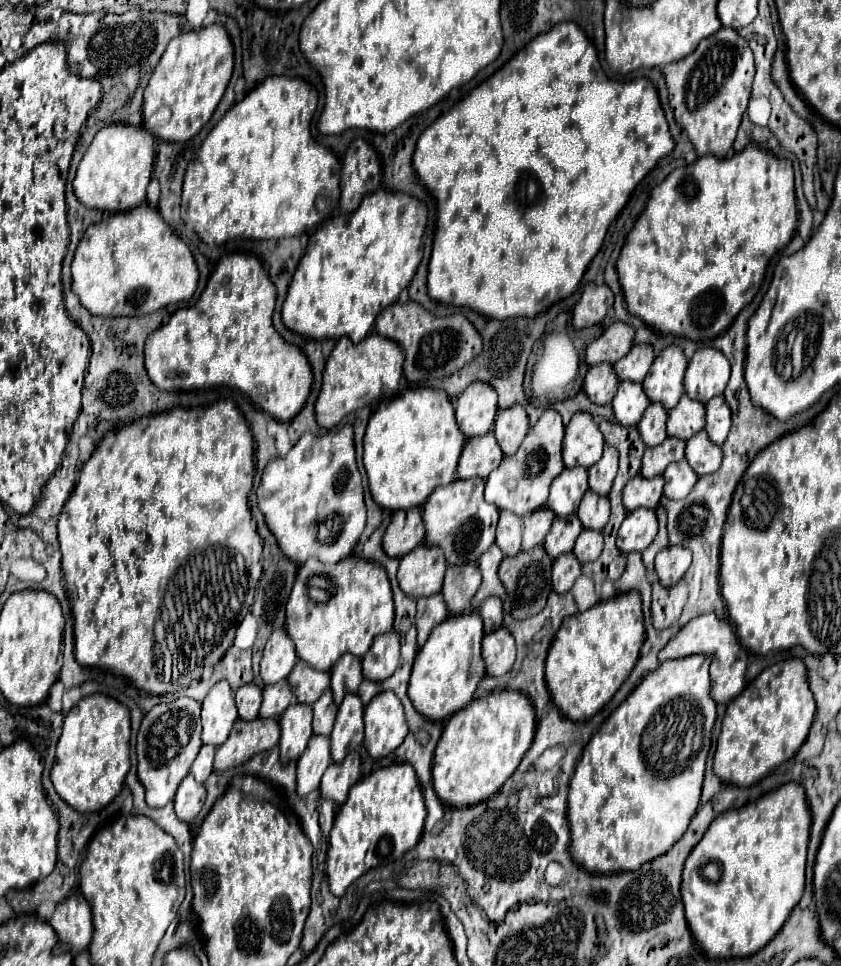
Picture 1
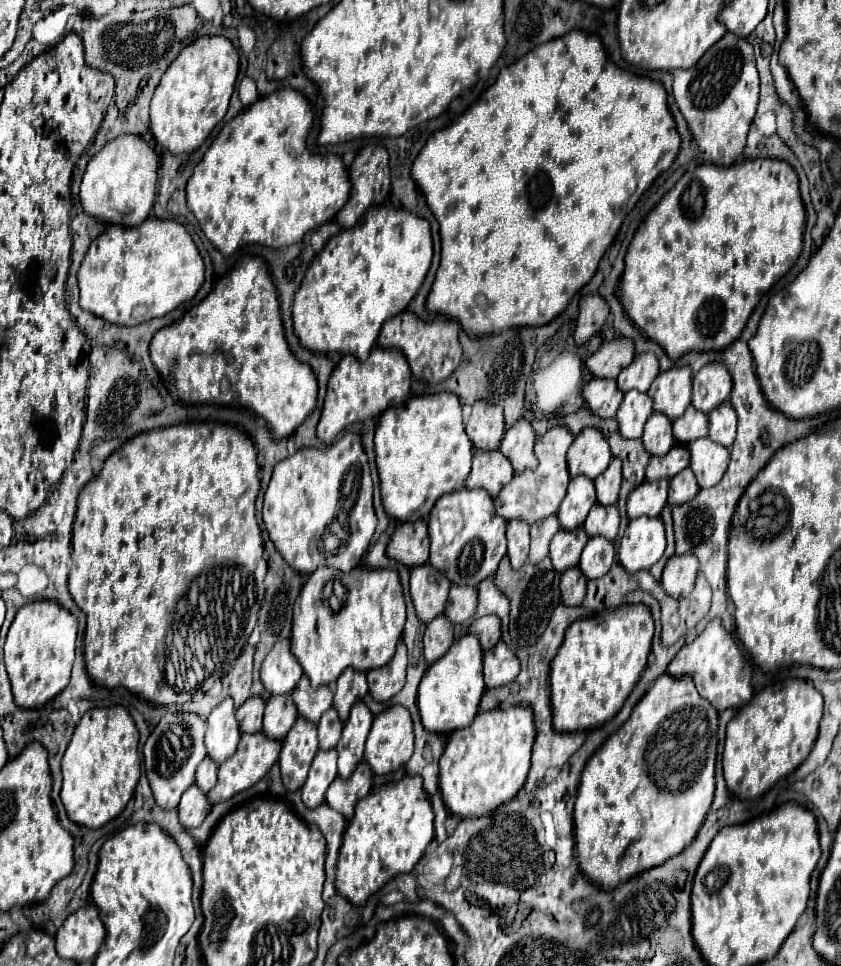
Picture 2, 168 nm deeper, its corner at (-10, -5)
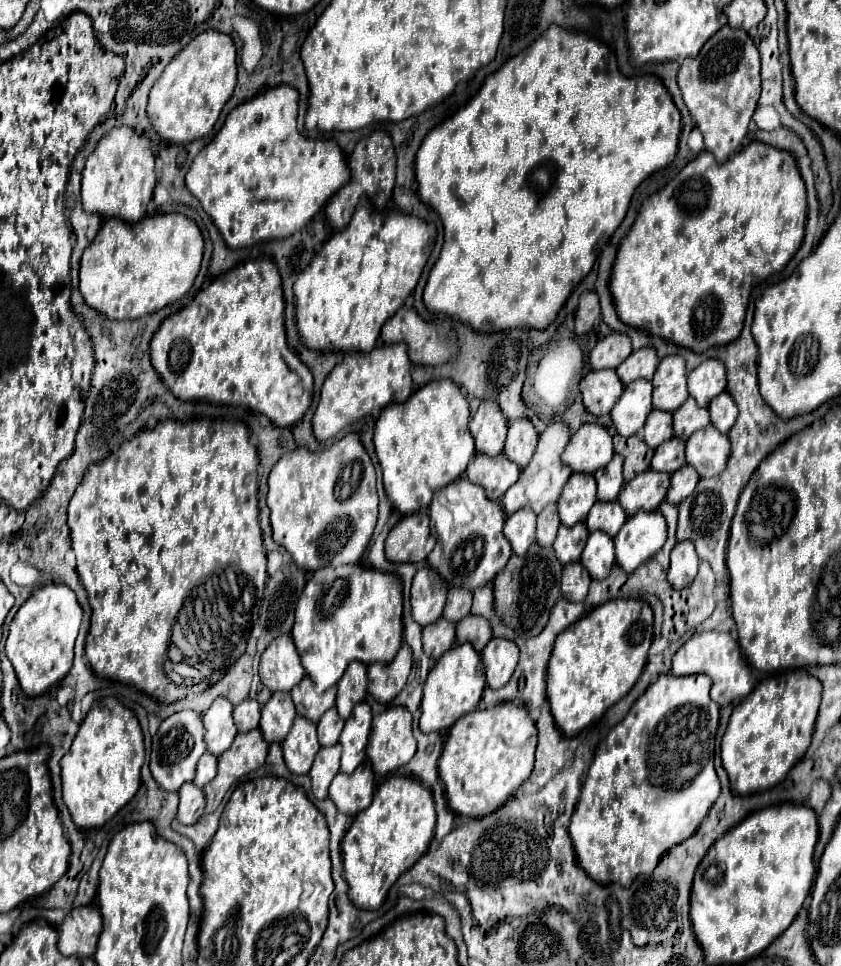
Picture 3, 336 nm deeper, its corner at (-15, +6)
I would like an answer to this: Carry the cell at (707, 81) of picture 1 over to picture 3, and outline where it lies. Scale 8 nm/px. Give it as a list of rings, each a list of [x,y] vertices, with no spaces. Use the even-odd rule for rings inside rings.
[[[724,25],[712,35],[712,39],[708,39],[708,43],[704,43],[696,59],[682,61],[678,69],[678,85],[690,115],[704,135],[704,145],[716,161],[722,163],[740,151],[760,97],[760,53],[750,35]]]

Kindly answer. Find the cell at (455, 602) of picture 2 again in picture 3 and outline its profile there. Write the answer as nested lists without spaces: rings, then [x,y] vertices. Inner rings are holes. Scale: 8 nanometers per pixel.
[[[452,587],[448,591],[444,619],[448,619],[450,623],[458,623],[462,617],[470,615],[470,605],[472,605],[472,591],[462,587]]]

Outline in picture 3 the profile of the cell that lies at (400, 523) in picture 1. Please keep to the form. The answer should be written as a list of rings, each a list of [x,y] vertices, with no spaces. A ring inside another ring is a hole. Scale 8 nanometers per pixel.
[[[418,511],[400,519],[386,539],[386,559],[392,563],[422,563],[434,549],[436,539],[428,527],[428,515]]]

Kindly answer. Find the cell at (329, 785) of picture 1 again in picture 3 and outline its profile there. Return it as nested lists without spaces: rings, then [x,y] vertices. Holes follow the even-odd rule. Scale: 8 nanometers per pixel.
[[[368,761],[360,763],[354,773],[338,773],[330,785],[330,799],[344,815],[358,815],[368,807],[374,795],[374,773]]]

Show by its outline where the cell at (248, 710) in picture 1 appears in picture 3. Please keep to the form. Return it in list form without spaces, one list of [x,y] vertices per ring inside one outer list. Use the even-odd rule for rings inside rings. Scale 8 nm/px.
[[[246,699],[244,703],[240,703],[234,709],[232,717],[234,717],[234,723],[238,727],[238,733],[248,733],[248,731],[256,729],[258,723],[260,723],[260,705],[258,705],[258,701]]]

